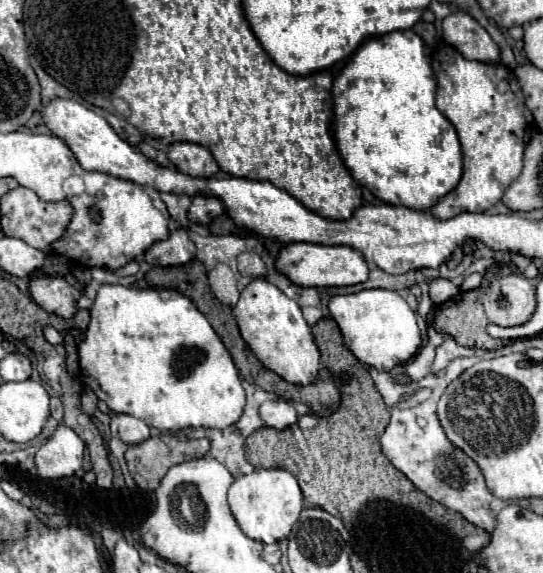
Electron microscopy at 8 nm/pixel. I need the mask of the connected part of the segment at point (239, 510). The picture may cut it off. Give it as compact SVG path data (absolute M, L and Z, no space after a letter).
M256 469L254 473L242 475L242 477L238 477L232 483L232 487L228 491L228 505L230 505L230 511L232 511L238 527L250 539L256 539L256 541L262 541L262 543L276 543L276 541L286 539L290 535L294 523L300 517L300 511L302 511L302 491L300 491L298 481L294 479L294 475L284 471L284 469Z

